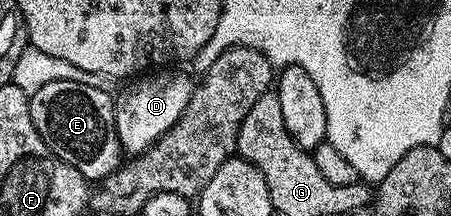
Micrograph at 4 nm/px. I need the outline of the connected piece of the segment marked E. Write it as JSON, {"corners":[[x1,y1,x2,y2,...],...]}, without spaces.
{"corners":[[50,82,29,98,31,122,50,150,67,166,75,166,90,182,100,182,123,163,123,149,117,137,115,100,110,93,79,82]]}

